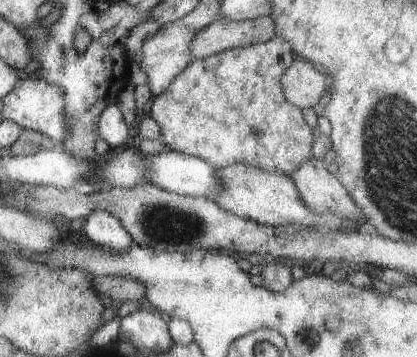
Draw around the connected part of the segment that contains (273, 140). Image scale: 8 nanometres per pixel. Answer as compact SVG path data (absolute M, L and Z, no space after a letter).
M276 34L264 43L235 47L204 59L195 59L146 108L160 126L159 142L166 149L202 158L217 169L243 163L291 176L299 165L311 158L316 136L316 130L305 122L302 109L291 104L282 91L281 77L296 57L293 47Z

